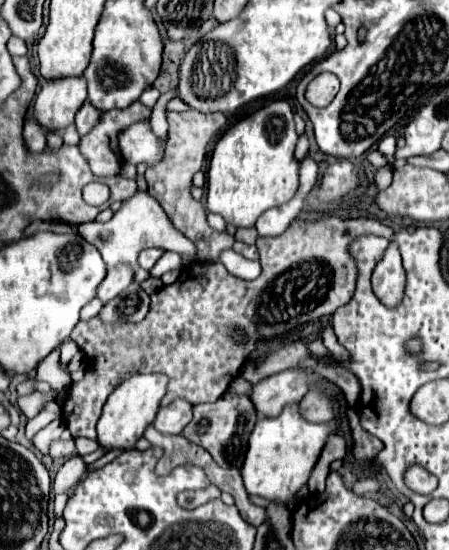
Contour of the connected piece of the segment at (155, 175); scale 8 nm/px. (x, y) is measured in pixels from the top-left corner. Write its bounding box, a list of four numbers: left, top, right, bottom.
[148,113,234,263]

